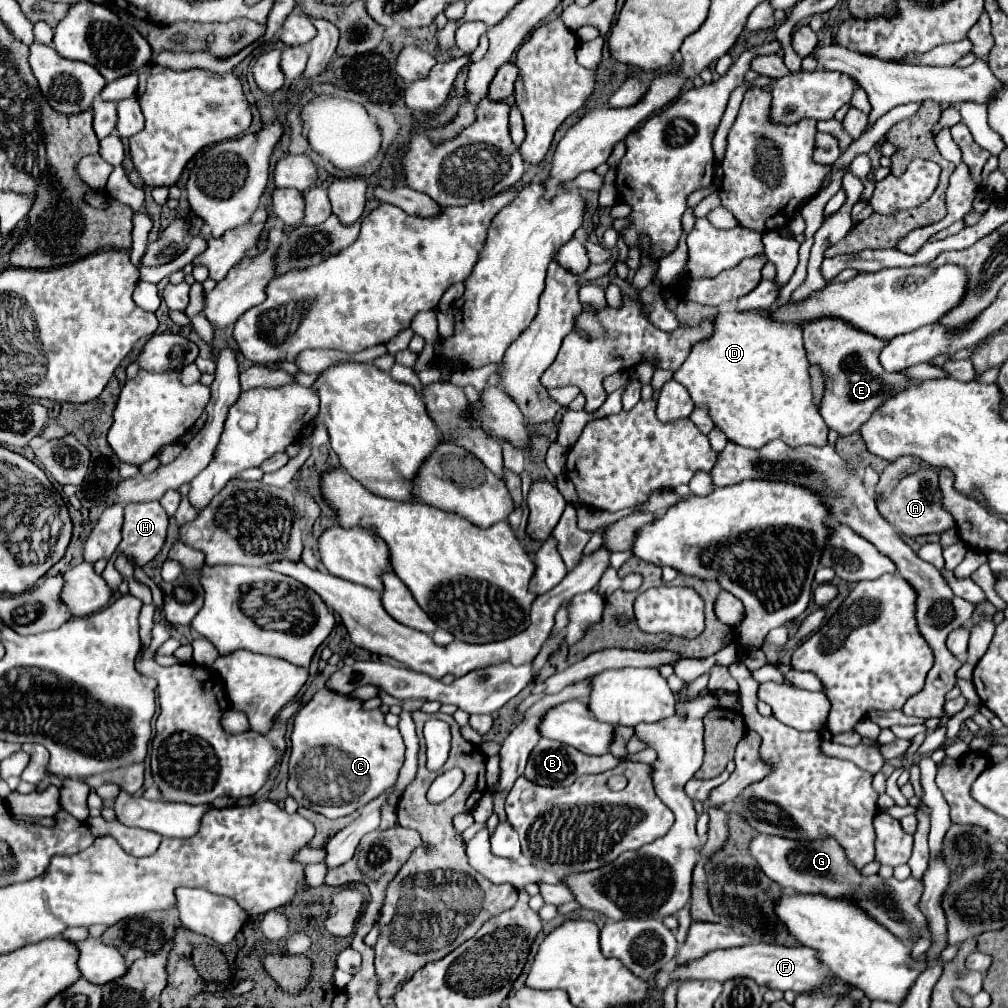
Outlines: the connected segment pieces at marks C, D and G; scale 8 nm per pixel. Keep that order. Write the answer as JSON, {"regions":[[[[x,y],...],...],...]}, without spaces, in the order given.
{"regions":[[[[320,689],[294,715],[288,793],[298,801],[298,805],[322,813],[328,819],[350,815],[352,811],[364,807],[368,801],[372,801],[388,787],[392,787],[394,781],[398,779],[402,763],[404,763],[404,743],[400,731],[384,723],[384,713],[380,709],[364,711],[362,701],[356,701],[350,695],[342,695],[332,689]]],[[[728,301],[719,305],[712,337],[694,345],[688,359],[674,373],[674,379],[690,389],[694,403],[706,405],[714,425],[720,427],[730,441],[742,447],[760,449],[774,439],[782,439],[792,448],[802,445],[823,447],[828,443],[829,429],[813,403],[810,364],[802,343],[802,329],[796,329],[796,325],[776,325],[776,321],[768,321],[758,311],[740,313],[733,303]]],[[[758,835],[750,843],[750,855],[756,857],[760,869],[776,881],[780,887],[792,893],[824,893],[826,897],[852,897],[864,913],[868,913],[876,923],[890,929],[892,935],[904,943],[914,945],[918,939],[926,937],[928,921],[918,909],[918,901],[924,893],[924,883],[920,879],[908,877],[898,881],[896,877],[884,879],[878,873],[866,877],[844,857],[844,849],[834,837],[824,837],[820,841],[788,841],[786,837]]]]}

